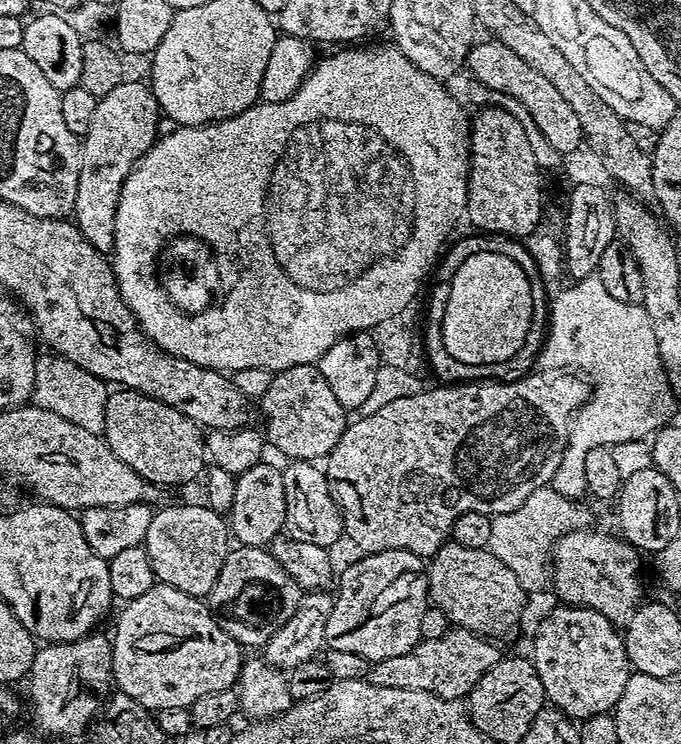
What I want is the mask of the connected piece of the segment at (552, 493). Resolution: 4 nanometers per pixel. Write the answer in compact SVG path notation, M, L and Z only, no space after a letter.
M545 486L534 490L534 494L530 494L530 498L526 498L526 502L522 502L522 506L518 506L518 510L510 510L492 517L490 542L487 549L494 554L494 558L498 558L498 562L502 562L506 566L510 566L510 570L514 570L525 593L540 592L547 584L549 587L554 576L554 549L560 543L560 539L568 532L577 532L580 528L587 528L593 523L591 514L582 505L584 504L563 497L552 486Z

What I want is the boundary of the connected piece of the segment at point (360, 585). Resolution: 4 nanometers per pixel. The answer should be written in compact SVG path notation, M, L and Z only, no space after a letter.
M386 550L385 552L370 552L359 557L344 573L339 573L338 587L334 592L332 609L330 610L330 618L326 618L326 634L336 636L342 634L346 630L362 629L370 622L371 616L376 616L376 604L380 604L380 596L384 596L384 592L388 592L388 588L392 588L392 584L396 584L396 580L404 580L404 576L425 576L426 564L423 559L414 554L410 554L406 550Z

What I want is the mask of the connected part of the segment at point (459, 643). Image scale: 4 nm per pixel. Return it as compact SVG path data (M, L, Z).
M452 626L440 638L421 639L408 652L375 661L370 668L370 679L378 686L390 686L394 690L422 690L438 698L460 700L467 697L490 666L501 660L502 652L492 644L495 643L491 639Z

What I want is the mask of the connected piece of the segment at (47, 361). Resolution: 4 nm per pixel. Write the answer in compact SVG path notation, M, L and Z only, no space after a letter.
M37 355L31 403L66 418L66 422L74 422L74 426L82 426L82 430L103 433L109 385L90 374L90 370L82 370L82 366L70 362L65 356L47 355Z

